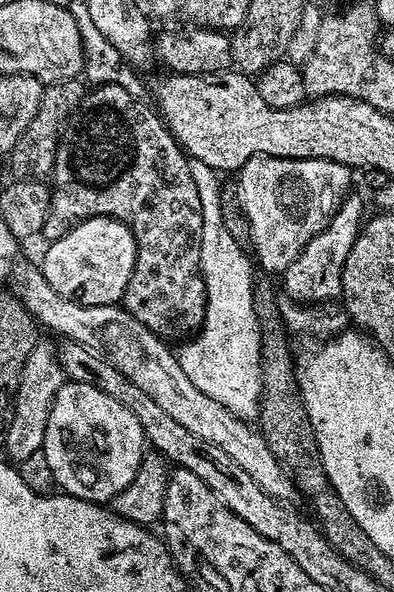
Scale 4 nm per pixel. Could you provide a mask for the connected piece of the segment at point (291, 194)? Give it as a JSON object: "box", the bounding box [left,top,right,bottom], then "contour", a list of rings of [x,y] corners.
{"box":[238,156,353,274],"contour":[[[255,156],[244,163],[238,169],[238,183],[242,208],[246,210],[246,218],[250,218],[250,248],[254,253],[255,263],[259,267],[261,264],[268,272],[283,274],[298,258],[303,247],[327,226],[339,210],[340,204],[349,195],[348,183],[351,182],[352,176],[353,173],[348,167],[333,160],[291,160],[277,156]]]}

